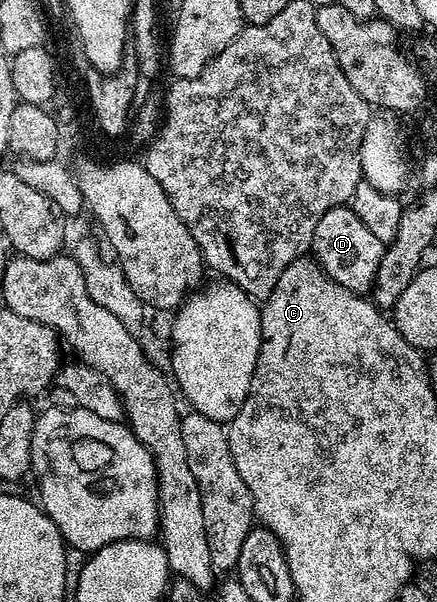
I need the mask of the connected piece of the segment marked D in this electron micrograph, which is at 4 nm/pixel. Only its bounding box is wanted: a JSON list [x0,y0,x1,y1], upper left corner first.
[311,207,383,295]

